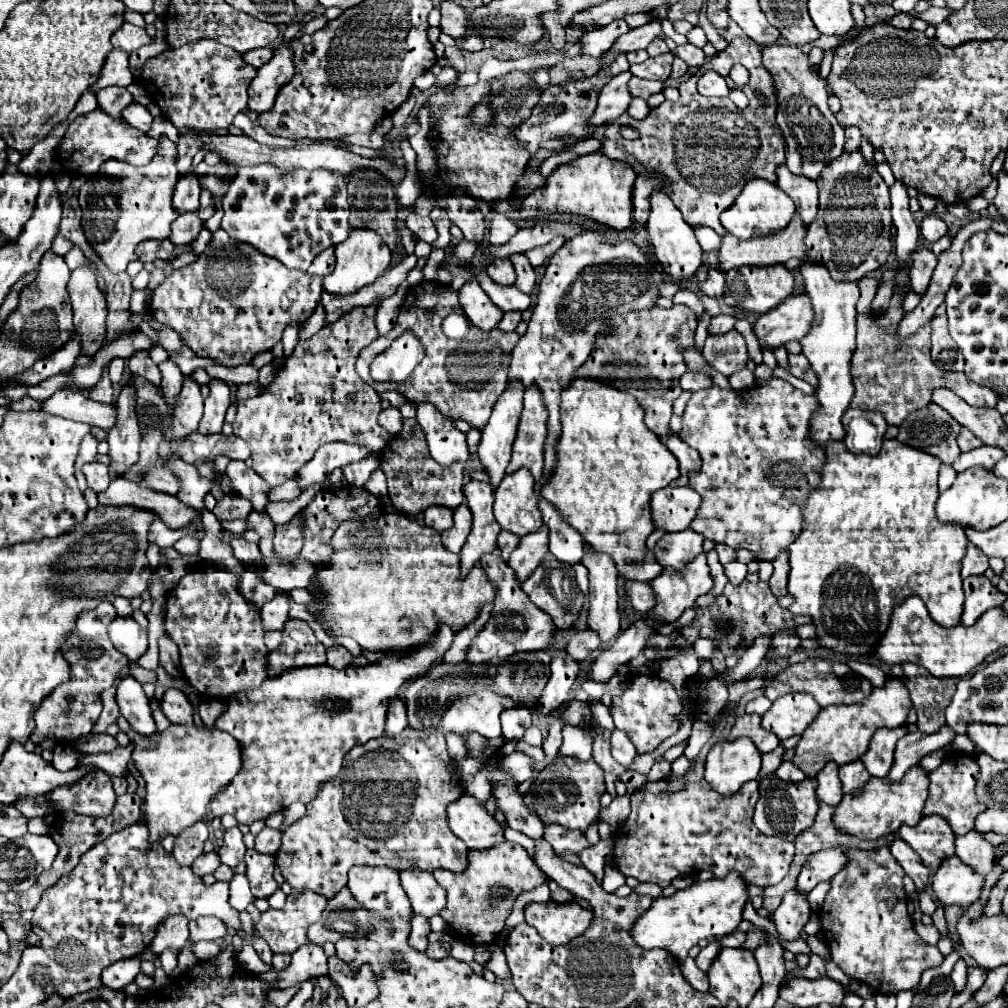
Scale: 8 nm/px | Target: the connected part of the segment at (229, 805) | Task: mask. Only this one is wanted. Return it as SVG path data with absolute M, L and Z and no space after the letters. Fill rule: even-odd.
M440 625L440 629L434 635L434 641L420 649L414 649L406 659L388 655L384 657L382 663L366 665L366 667L346 667L342 671L332 669L328 665L296 667L292 671L284 671L284 675L276 675L276 679L266 679L260 687L232 693L226 711L216 719L214 727L230 733L240 743L242 765L239 772L244 772L244 781L231 782L222 792L217 793L210 803L210 813L214 817L222 817L224 813L230 813L238 819L240 825L252 825L258 819L268 819L272 813L286 809L294 801L302 801L302 803L312 801L316 797L320 783L340 773L344 755L354 745L368 743L370 739L378 739L384 733L388 699L398 695L398 689L404 683L414 681L416 677L426 673L432 661L442 657L448 651L452 639L454 639L454 631L446 625ZM322 691L334 691L334 697L338 697L340 703L326 701L322 697ZM300 697L306 697L304 707L300 707Z

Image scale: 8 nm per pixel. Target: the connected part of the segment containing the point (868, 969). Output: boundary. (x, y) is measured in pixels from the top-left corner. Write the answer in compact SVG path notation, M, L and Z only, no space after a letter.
M844 847L844 851L850 857L850 863L832 879L832 889L820 911L822 935L828 943L832 961L848 977L866 983L876 993L896 995L900 991L916 991L922 971L938 967L944 961L944 957L938 951L938 947L930 947L928 943L924 943L912 927L912 919L906 909L908 897L902 885L904 869L892 857L888 847L878 847L872 851L850 851Z

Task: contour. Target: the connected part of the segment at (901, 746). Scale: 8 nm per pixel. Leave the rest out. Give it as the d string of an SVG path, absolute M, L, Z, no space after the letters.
M944 725L938 733L932 733L932 735L926 735L926 733L920 733L920 731L906 733L896 745L896 755L894 755L890 779L892 781L902 779L904 773L910 767L914 767L924 755L950 745L954 741L954 737L956 737L956 733L948 725Z

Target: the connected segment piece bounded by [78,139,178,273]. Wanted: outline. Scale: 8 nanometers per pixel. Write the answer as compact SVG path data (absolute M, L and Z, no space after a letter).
M170 139L160 141L160 151L146 167L136 167L134 175L118 181L104 175L88 179L78 195L82 209L82 229L96 255L112 273L126 271L128 263L136 259L136 245L146 239L166 239L170 235L172 219L178 211L172 207L172 191L178 179L176 145Z

